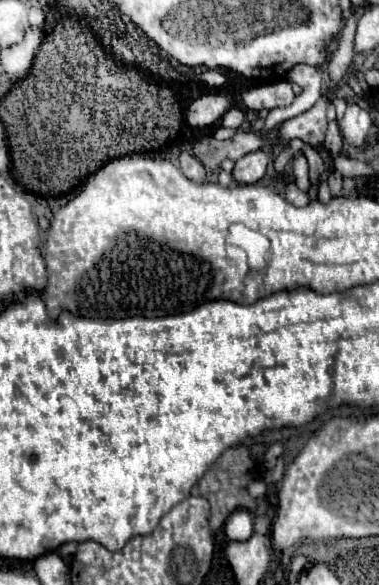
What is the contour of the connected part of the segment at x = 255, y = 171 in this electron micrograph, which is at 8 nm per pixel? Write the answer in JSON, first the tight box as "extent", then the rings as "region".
{"extent":[231,151,271,185],"region":[[[255,151],[255,153],[249,153],[249,155],[241,157],[235,163],[231,175],[241,185],[243,183],[257,183],[265,175],[265,169],[267,169],[269,163],[271,163],[271,159],[265,151]]]}

